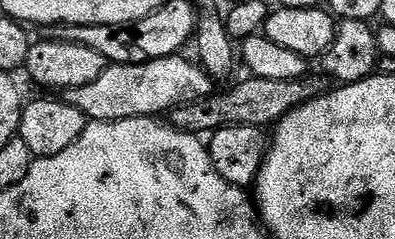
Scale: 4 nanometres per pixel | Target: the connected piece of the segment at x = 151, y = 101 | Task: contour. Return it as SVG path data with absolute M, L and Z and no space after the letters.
M178 53L171 57L159 57L158 59L152 59L146 63L114 63L106 66L103 73L99 73L99 77L95 77L95 81L91 81L91 85L83 85L82 87L76 87L70 91L64 92L63 98L65 102L75 105L75 109L79 109L85 115L86 120L94 123L114 123L115 121L123 121L124 119L148 119L150 117L161 117L166 113L173 111L176 107L182 107L188 103L201 103L204 99L208 99L210 95L214 94L215 81L208 73L201 67L200 62L194 61L192 58L184 59L184 54Z

